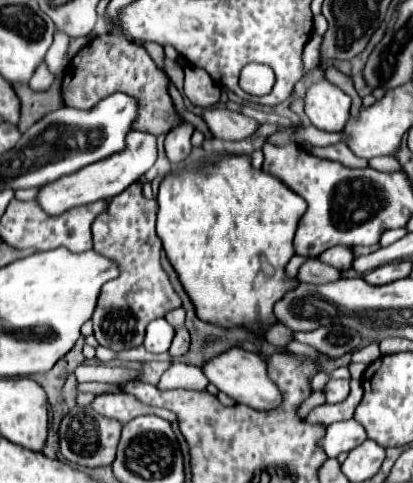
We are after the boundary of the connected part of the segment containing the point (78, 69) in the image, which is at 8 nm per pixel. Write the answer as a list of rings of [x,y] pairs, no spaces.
[[[106,33],[92,39],[86,47],[82,47],[72,57],[68,69],[64,71],[62,97],[64,97],[64,105],[68,107],[92,109],[100,99],[116,91],[124,91],[128,95],[134,95],[140,103],[140,115],[138,115],[138,121],[134,123],[136,125],[134,129],[142,129],[152,135],[158,135],[158,133],[170,131],[180,123],[180,117],[174,111],[166,85],[168,85],[166,75],[154,65],[144,45]]]

